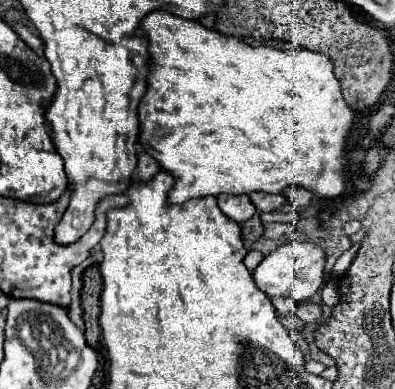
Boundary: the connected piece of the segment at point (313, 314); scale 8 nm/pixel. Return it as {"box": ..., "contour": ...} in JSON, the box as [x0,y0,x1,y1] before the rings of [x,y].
{"box":[295,303,321,323],"contour":[[[297,303],[297,311],[295,315],[303,321],[303,323],[317,323],[321,319],[321,305],[315,303]]]}

